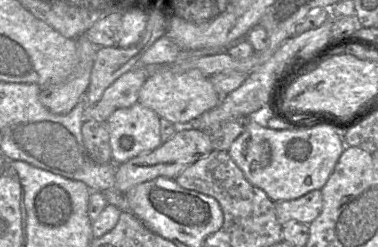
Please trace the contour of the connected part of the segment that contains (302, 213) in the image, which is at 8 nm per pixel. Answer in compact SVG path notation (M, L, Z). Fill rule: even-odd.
M313 190L298 199L274 203L277 220L282 226L291 220L309 225L321 213L322 192Z

